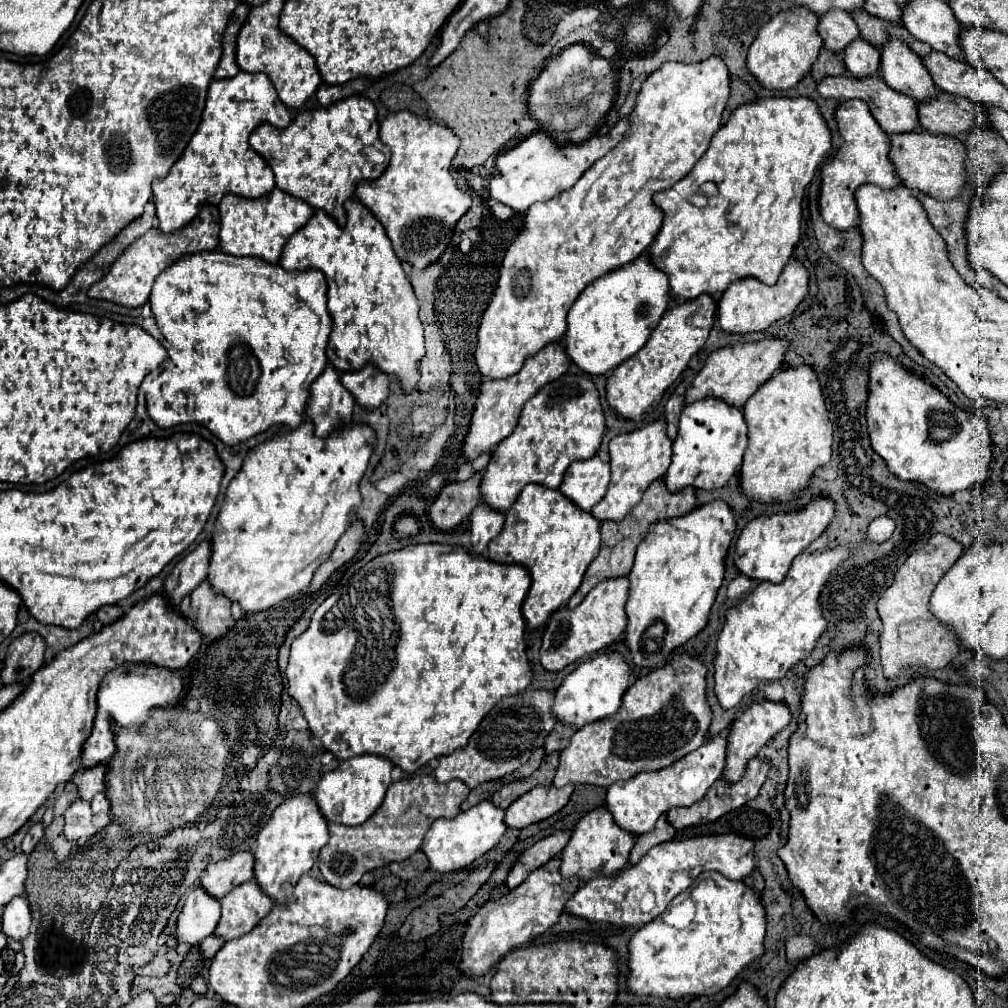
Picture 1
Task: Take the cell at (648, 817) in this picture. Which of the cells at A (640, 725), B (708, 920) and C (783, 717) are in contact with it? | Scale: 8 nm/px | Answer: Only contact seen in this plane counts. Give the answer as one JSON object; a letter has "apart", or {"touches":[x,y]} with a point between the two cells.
{"A":{"touches":[660,768]},"B":"apart","C":{"touches":[726,754]}}

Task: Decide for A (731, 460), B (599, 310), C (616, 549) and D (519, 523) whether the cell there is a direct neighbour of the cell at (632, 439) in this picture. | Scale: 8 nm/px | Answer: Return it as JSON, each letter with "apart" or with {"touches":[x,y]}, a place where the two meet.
{"A":{"touches":[671,459]},"B":"apart","C":{"touches":[635,505]},"D":{"touches":[594,516]}}

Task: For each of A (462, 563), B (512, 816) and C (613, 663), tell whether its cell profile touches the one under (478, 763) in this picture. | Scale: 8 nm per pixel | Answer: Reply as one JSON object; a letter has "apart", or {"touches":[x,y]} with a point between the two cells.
{"A":{"touches":[481,721]},"B":"apart","C":{"touches":[551,707]}}

